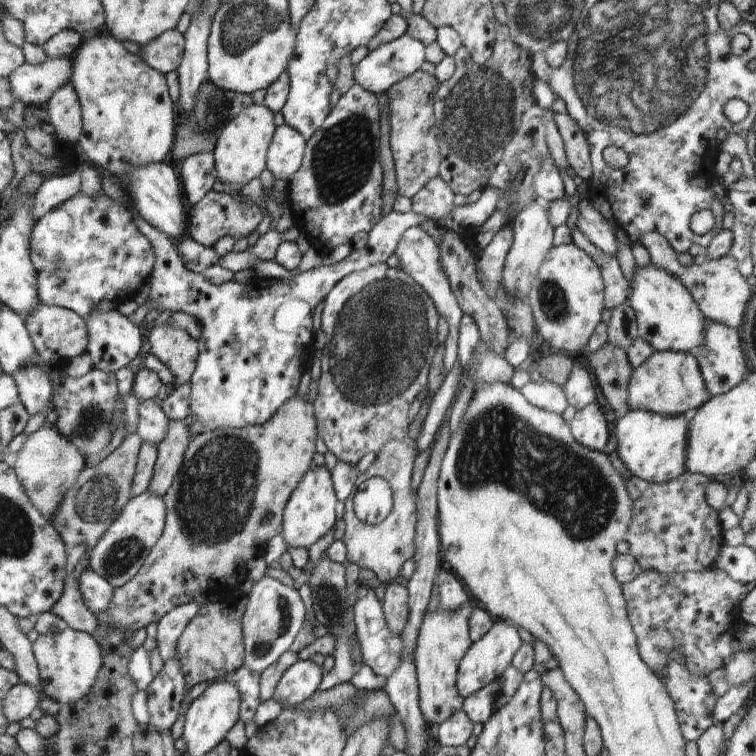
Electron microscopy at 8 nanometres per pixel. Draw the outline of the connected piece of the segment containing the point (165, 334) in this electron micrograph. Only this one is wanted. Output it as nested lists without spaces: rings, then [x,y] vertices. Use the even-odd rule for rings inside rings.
[[[167,323],[156,326],[149,338],[152,355],[166,364],[174,376],[174,388],[190,382],[198,360],[198,342],[179,328]]]

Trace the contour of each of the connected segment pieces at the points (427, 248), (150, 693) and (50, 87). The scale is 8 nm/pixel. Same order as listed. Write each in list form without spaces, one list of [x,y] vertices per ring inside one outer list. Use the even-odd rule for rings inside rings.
[[[410,227],[404,234],[398,246],[396,248],[396,256],[400,260],[400,267],[403,272],[406,272],[414,282],[420,284],[420,287],[430,296],[436,310],[438,310],[439,315],[446,316],[448,320],[449,334],[446,338],[444,344],[444,370],[442,370],[442,376],[448,376],[450,371],[453,369],[454,365],[457,364],[457,346],[459,340],[459,326],[461,319],[463,318],[462,310],[451,292],[448,278],[442,270],[442,264],[440,264],[440,252],[438,250],[438,242],[428,234],[421,227]]]
[[[172,656],[170,660],[163,662],[162,670],[145,690],[150,714],[148,725],[158,733],[170,729],[178,720],[186,690],[180,660]]]
[[[48,57],[42,64],[22,64],[7,78],[14,98],[27,106],[48,103],[73,75],[73,57]]]

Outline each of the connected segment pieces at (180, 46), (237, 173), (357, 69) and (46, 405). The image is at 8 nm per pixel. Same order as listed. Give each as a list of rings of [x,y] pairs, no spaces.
[[[173,29],[160,34],[156,40],[141,47],[141,52],[138,54],[150,68],[166,76],[180,66],[184,48],[184,34]]]
[[[250,104],[217,134],[212,157],[215,161],[217,179],[233,188],[243,188],[252,179],[258,178],[266,169],[268,148],[276,132],[275,115],[265,105]]]
[[[402,34],[400,38],[386,44],[382,44],[379,48],[369,52],[368,56],[362,58],[354,68],[354,79],[361,88],[373,94],[388,93],[388,90],[404,80],[408,76],[421,70],[424,62],[426,61],[426,44],[416,40],[410,34]]]
[[[28,362],[24,368],[16,370],[12,378],[17,385],[19,401],[26,408],[29,417],[36,417],[41,411],[48,413],[52,408],[52,384],[40,364]]]

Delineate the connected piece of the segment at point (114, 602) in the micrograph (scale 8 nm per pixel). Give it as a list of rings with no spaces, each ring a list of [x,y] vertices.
[[[292,396],[287,402],[282,404],[282,407],[272,416],[271,420],[265,424],[256,424],[249,427],[239,428],[218,428],[214,431],[204,431],[198,436],[192,437],[189,442],[188,450],[186,450],[186,456],[184,456],[184,464],[180,466],[180,472],[172,486],[166,492],[164,496],[164,502],[166,502],[166,524],[164,524],[164,532],[160,536],[160,540],[156,542],[156,546],[150,550],[150,554],[146,556],[144,565],[140,568],[140,572],[130,580],[124,586],[114,589],[114,596],[108,604],[108,610],[100,612],[100,616],[97,616],[99,624],[110,624],[114,628],[122,628],[122,630],[128,630],[128,632],[136,632],[142,628],[146,629],[148,624],[152,622],[159,622],[170,610],[190,603],[193,601],[193,597],[197,594],[202,594],[204,591],[209,591],[214,588],[215,585],[220,585],[230,588],[236,588],[244,582],[248,574],[247,564],[250,559],[263,553],[269,541],[282,533],[283,512],[292,492],[296,490],[296,486],[300,484],[302,476],[314,466],[314,454],[316,453],[316,441],[318,439],[318,426],[316,423],[316,416],[314,416],[314,402],[310,402],[307,396]]]

